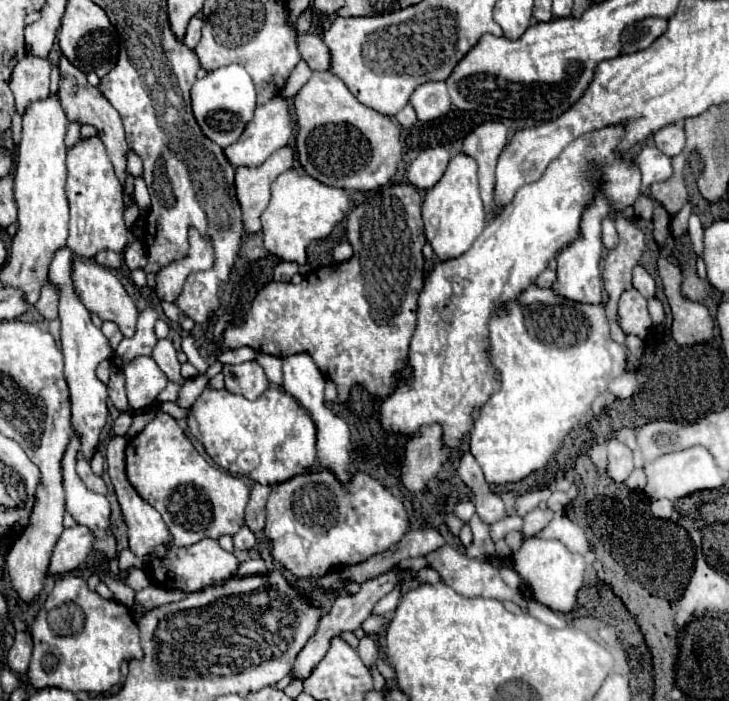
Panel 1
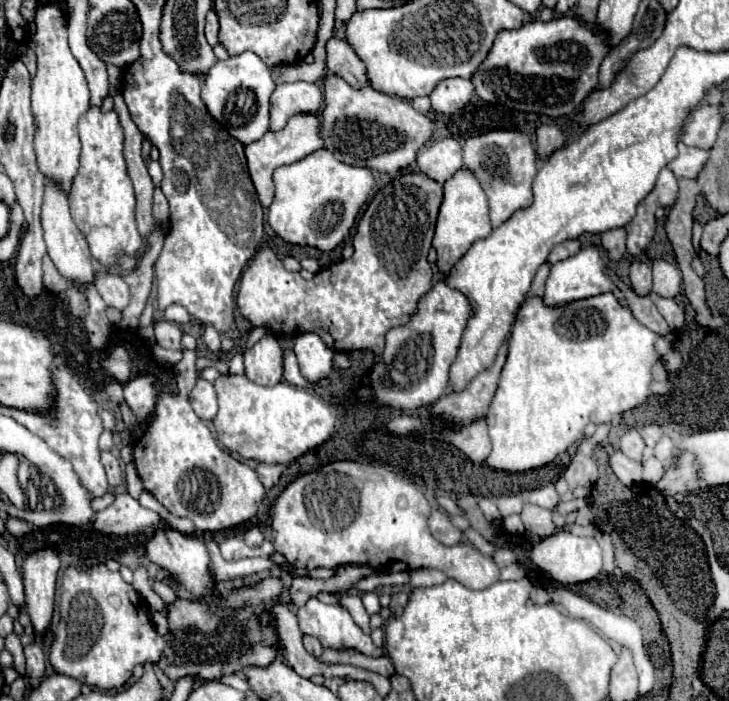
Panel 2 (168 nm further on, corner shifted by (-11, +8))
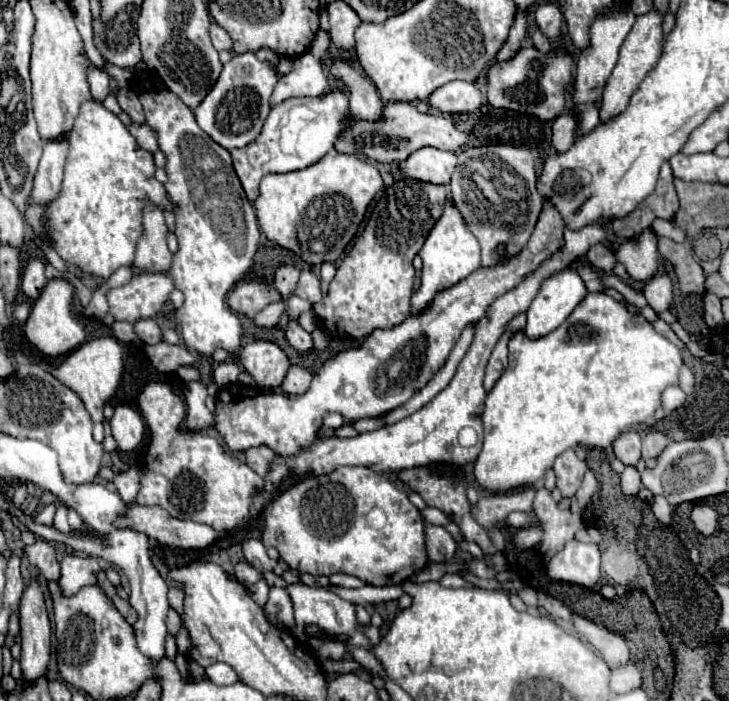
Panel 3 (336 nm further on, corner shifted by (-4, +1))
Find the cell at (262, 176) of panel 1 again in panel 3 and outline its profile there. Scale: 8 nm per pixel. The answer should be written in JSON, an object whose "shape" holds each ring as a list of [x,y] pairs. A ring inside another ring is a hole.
{"shape":[[[337,89],[321,97],[291,97],[281,105],[275,105],[259,137],[241,149],[231,149],[233,169],[247,193],[247,199],[251,203],[257,199],[259,181],[267,173],[289,173],[315,165],[335,145],[337,137],[345,131],[345,121],[351,117],[349,93]]]}

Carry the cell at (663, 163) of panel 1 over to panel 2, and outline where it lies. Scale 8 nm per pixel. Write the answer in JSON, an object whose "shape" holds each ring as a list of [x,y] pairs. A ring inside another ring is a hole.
{"shape":[[[678,142],[678,156],[672,162],[668,162],[668,168],[672,170],[676,178],[696,178],[706,158],[708,158],[706,150],[692,148],[692,146]]]}

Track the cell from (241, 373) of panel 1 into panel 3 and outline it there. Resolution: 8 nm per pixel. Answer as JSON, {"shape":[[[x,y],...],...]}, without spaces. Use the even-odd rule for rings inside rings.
{"shape":[[[261,339],[241,349],[241,363],[261,389],[277,389],[289,369],[289,359],[283,349],[277,343]]]}

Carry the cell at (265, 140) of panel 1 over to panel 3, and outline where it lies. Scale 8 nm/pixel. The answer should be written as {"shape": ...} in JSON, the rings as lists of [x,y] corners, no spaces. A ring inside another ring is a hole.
{"shape":[[[309,51],[301,57],[293,59],[293,69],[283,75],[271,95],[271,107],[289,99],[289,97],[303,97],[303,95],[325,95],[329,91],[327,77],[323,73],[323,65],[315,59]]]}

